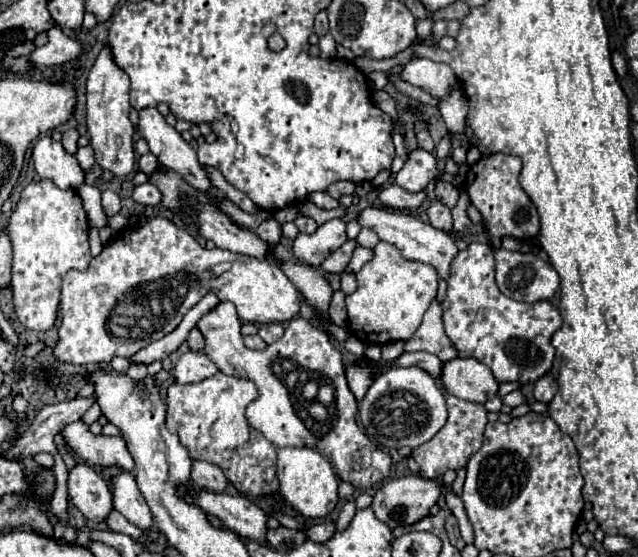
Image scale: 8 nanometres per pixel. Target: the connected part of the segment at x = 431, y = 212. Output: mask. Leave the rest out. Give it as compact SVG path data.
M433 200L433 202L431 202L431 206L429 206L429 210L427 210L427 216L429 216L431 226L437 228L437 230L449 232L449 230L453 228L451 210L449 210L445 204L441 204L439 200Z

